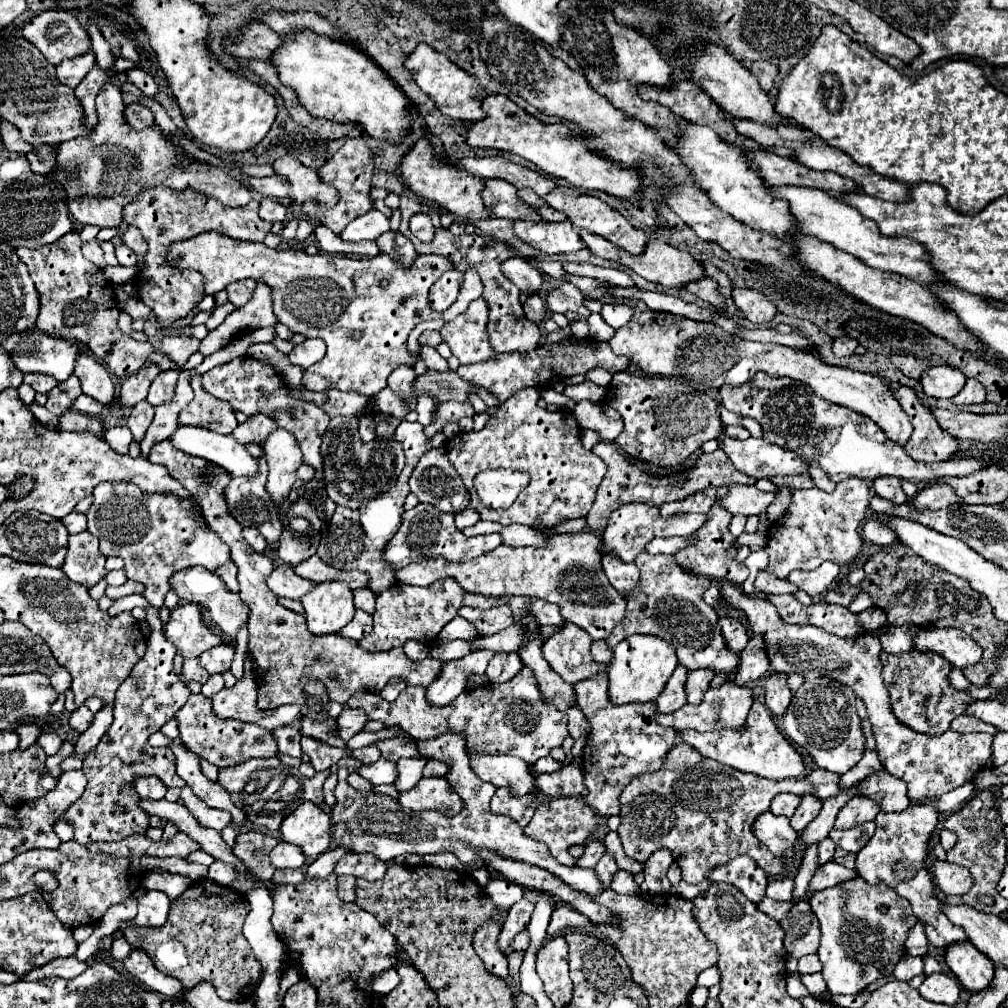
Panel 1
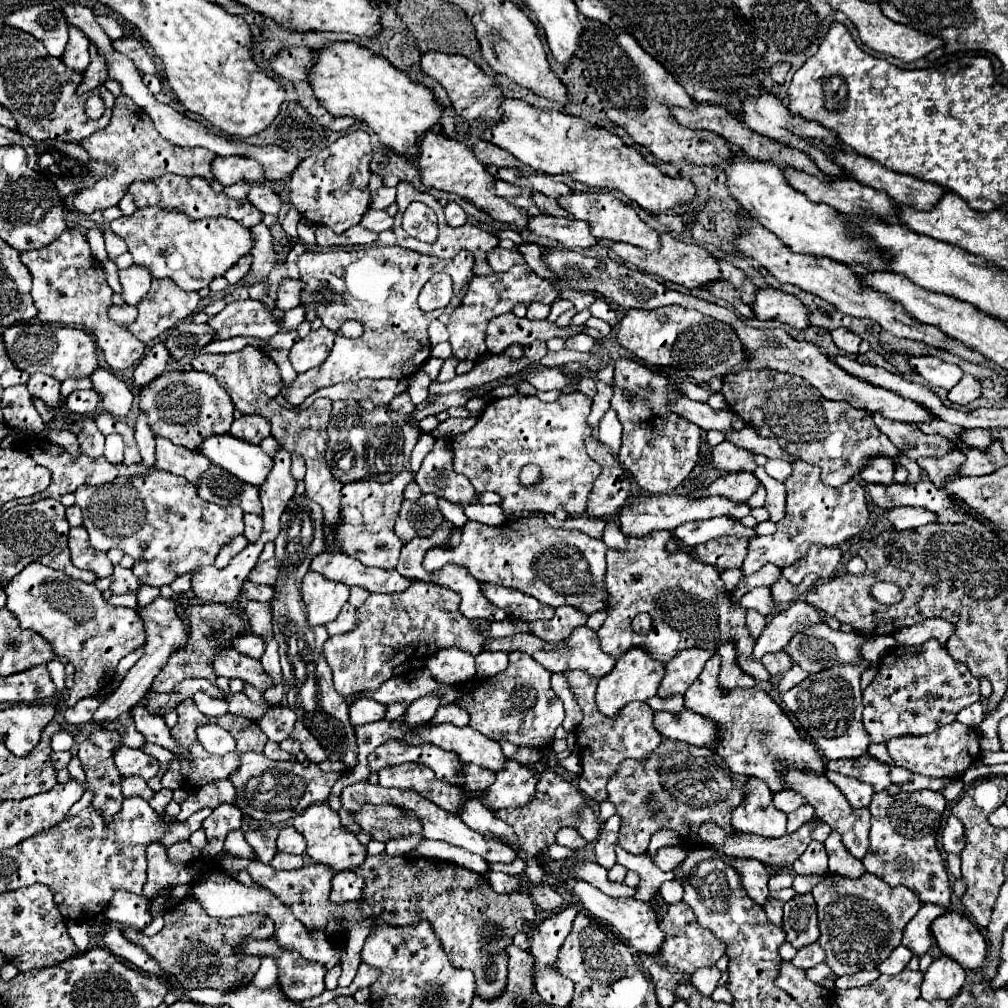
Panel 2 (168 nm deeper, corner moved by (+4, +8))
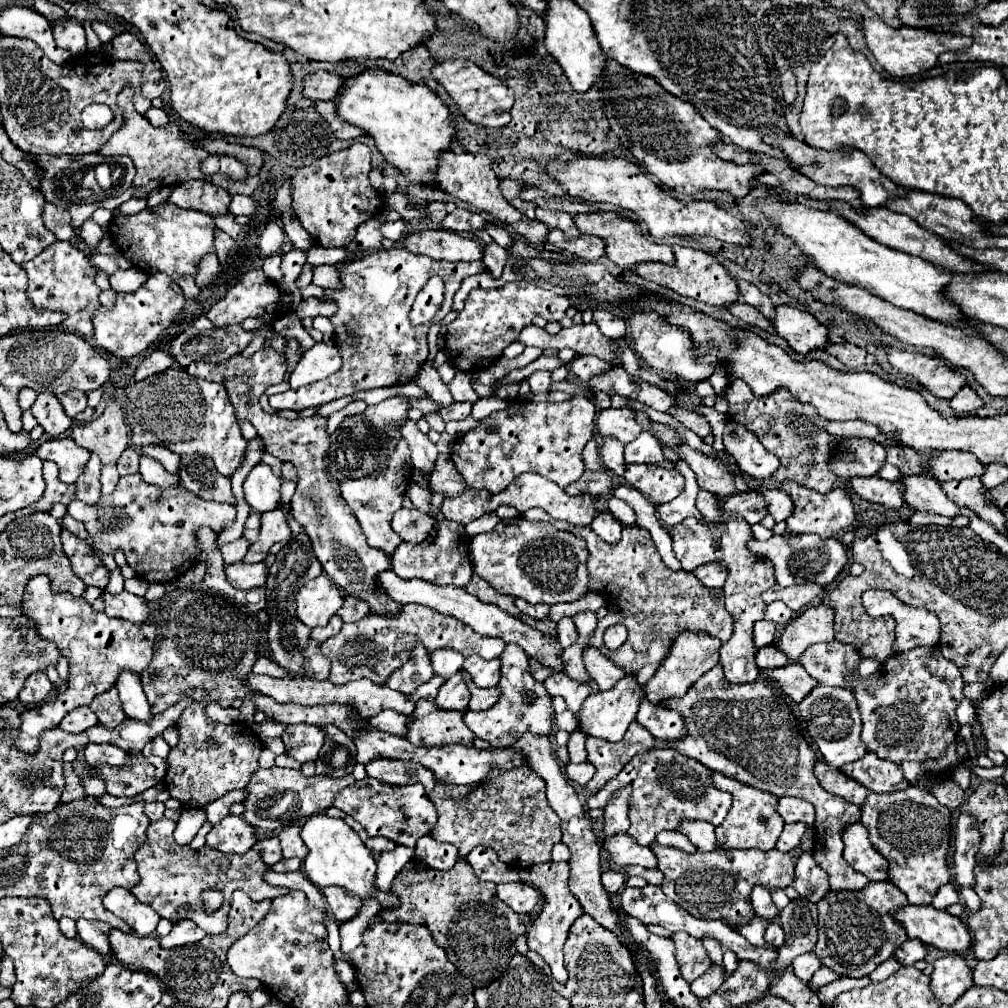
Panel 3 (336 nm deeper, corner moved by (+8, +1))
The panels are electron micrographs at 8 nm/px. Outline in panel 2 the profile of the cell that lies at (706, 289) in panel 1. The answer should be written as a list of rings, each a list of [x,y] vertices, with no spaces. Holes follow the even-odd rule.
[[[718,281],[718,283],[712,283],[712,285],[708,287],[708,291],[710,291],[714,297],[724,299],[724,301],[728,301],[730,305],[734,305],[734,309],[736,309],[740,315],[744,315],[744,317],[748,317],[748,319],[756,317],[756,315],[752,315],[752,307],[742,303],[740,293],[738,293],[738,291],[736,291],[736,289],[734,289],[728,281]]]

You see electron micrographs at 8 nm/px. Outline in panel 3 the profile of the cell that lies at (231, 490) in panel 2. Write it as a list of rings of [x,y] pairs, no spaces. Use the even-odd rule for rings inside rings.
[[[192,454],[192,458],[182,456],[180,480],[192,494],[204,500],[236,504],[236,498],[230,490],[230,478],[222,476],[212,466],[210,458],[200,458],[200,454]]]

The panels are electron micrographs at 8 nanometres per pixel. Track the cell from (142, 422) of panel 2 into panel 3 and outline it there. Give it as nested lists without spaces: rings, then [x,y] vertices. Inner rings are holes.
[[[146,454],[140,456],[140,474],[142,474],[144,482],[156,484],[160,488],[170,488],[170,486],[178,486],[180,484],[180,480],[174,474],[168,474],[164,470],[164,466],[160,466],[160,462],[152,460]]]

